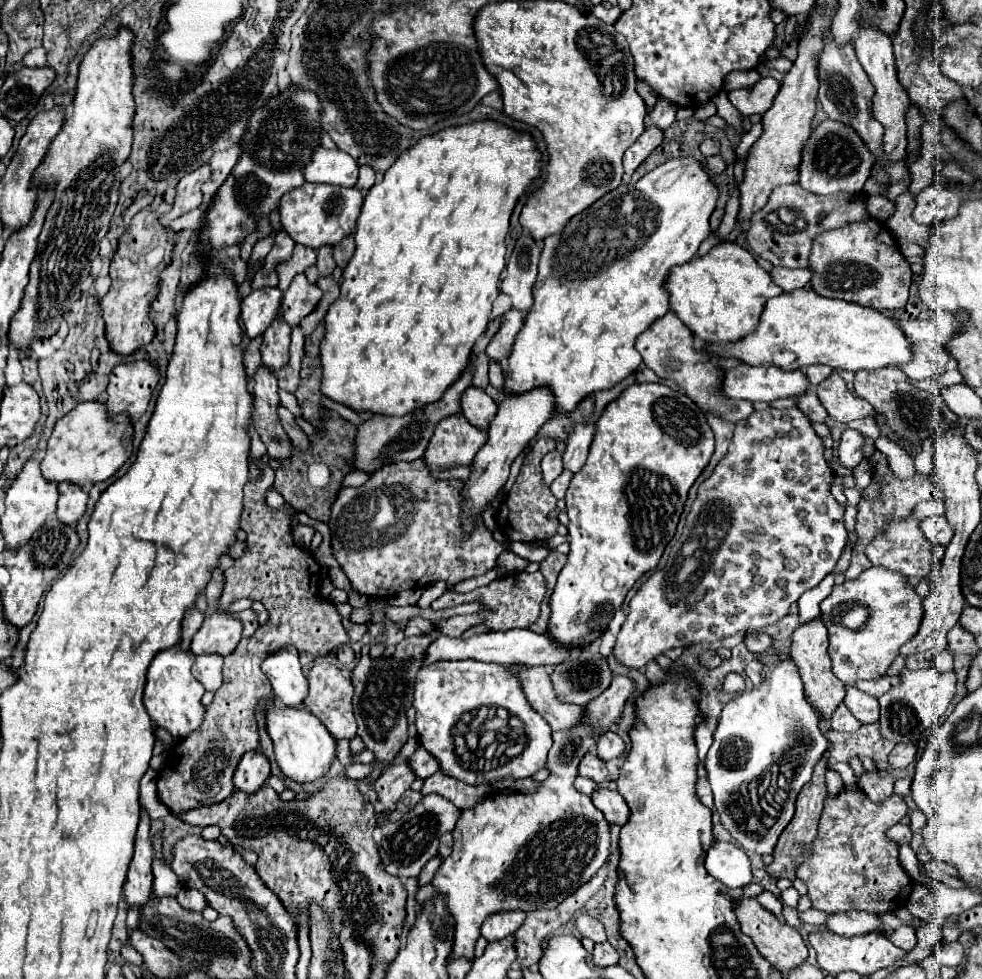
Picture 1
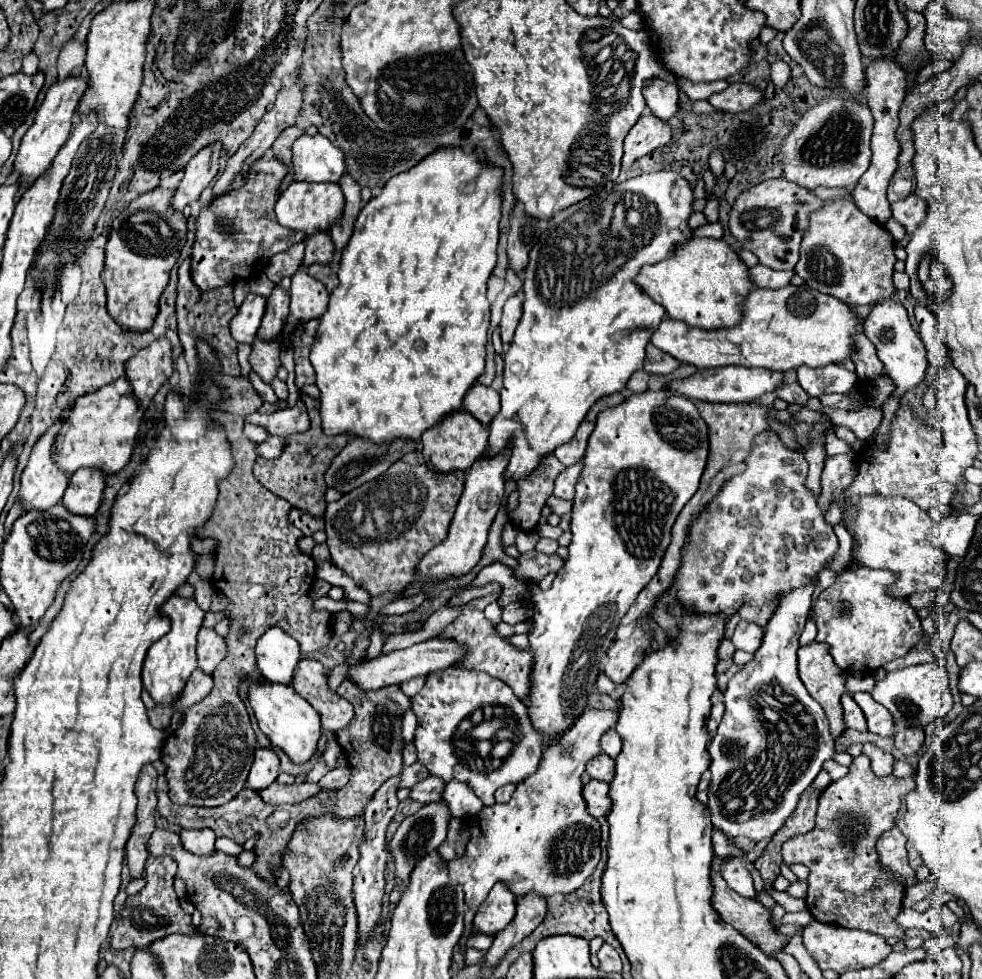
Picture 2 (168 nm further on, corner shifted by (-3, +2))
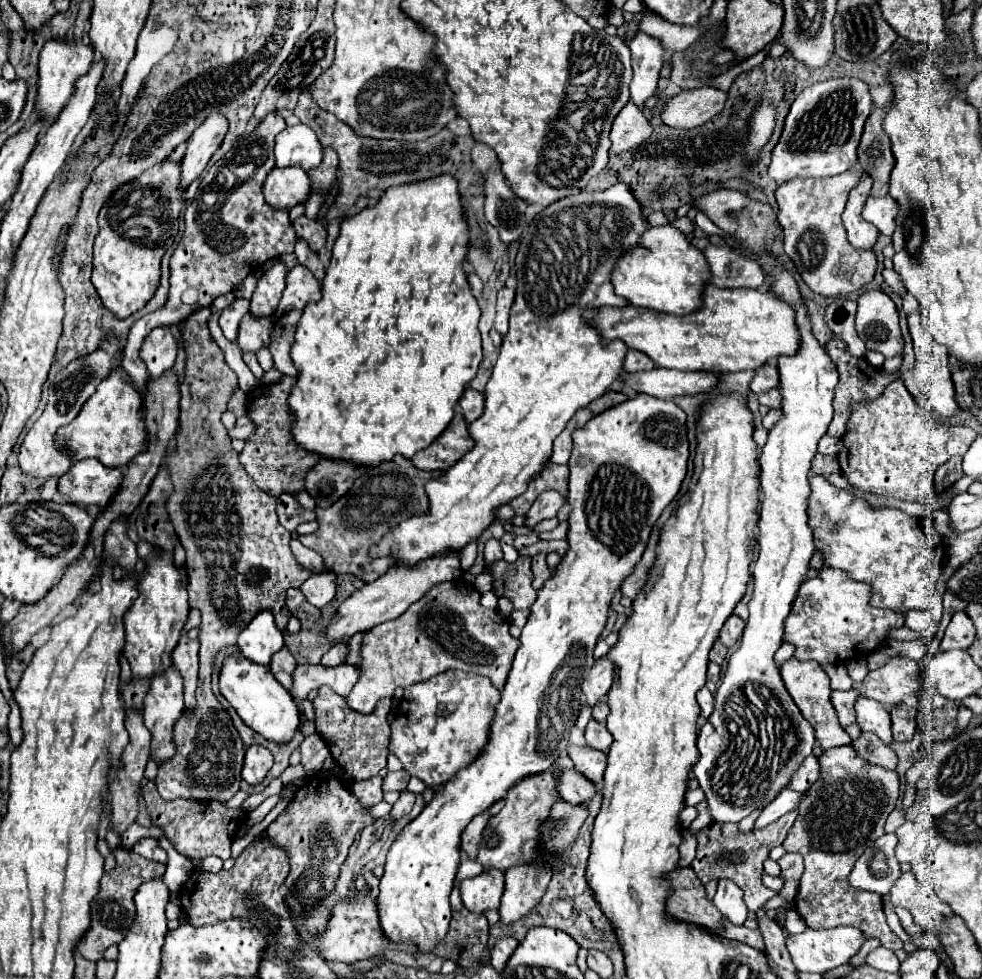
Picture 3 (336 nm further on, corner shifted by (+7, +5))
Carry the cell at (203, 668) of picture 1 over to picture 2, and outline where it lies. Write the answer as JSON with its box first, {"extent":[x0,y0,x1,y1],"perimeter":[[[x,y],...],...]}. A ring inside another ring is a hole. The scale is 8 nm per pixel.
{"extent":[174,668,214,710],"perimeter":[[[196,668],[188,680],[188,686],[184,688],[184,694],[180,696],[180,702],[176,702],[174,710],[194,706],[212,690],[212,686],[214,686],[214,678],[210,674],[204,674],[200,668]]]}

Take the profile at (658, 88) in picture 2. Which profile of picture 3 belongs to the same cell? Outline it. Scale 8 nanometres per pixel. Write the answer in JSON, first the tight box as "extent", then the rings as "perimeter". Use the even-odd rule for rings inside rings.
{"extent":[628,31,662,107],"perimeter":[[[638,31],[628,47],[632,51],[634,69],[630,93],[632,101],[642,107],[644,101],[656,93],[658,75],[662,69],[662,45],[658,43],[658,39],[650,39],[650,35]]]}

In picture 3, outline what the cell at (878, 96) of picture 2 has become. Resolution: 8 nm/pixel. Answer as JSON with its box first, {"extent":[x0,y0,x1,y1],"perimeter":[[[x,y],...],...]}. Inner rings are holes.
{"extent":[842,175,878,249],"perimeter":[[[862,175],[858,187],[854,187],[850,191],[848,205],[842,215],[846,233],[848,233],[848,241],[856,249],[872,249],[878,239],[878,229],[874,229],[868,221],[862,219],[862,207],[864,207],[866,197],[870,195],[870,185],[872,185],[872,181],[868,179],[868,175]]]}

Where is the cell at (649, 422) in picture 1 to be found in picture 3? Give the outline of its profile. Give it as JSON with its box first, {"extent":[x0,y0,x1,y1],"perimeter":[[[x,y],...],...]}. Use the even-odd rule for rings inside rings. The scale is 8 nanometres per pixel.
{"extent":[378,395,688,953],"perimeter":[[[636,395],[634,399],[628,399],[596,417],[592,417],[584,427],[576,429],[572,433],[572,455],[570,455],[570,461],[568,461],[568,467],[570,467],[570,493],[568,493],[568,503],[572,505],[572,513],[570,513],[570,529],[568,529],[568,543],[570,543],[570,549],[566,553],[566,557],[562,559],[562,563],[556,567],[556,573],[552,579],[546,581],[546,585],[538,591],[538,599],[536,603],[532,605],[532,615],[528,619],[528,623],[524,625],[522,629],[522,635],[520,635],[520,647],[516,651],[516,657],[514,657],[514,663],[512,663],[512,669],[510,669],[510,675],[508,675],[508,681],[502,689],[502,699],[500,703],[496,705],[496,715],[492,719],[492,725],[490,725],[490,743],[482,749],[482,755],[478,759],[474,759],[474,763],[470,763],[470,767],[464,767],[462,771],[458,771],[458,775],[450,781],[446,781],[444,785],[438,787],[434,799],[424,807],[424,811],[414,819],[410,821],[402,831],[400,835],[396,837],[396,841],[392,843],[390,851],[388,851],[388,857],[386,857],[386,871],[384,871],[384,877],[380,879],[380,895],[378,895],[378,911],[380,911],[380,925],[386,933],[386,937],[390,941],[404,941],[404,939],[410,939],[414,941],[422,953],[426,951],[432,951],[434,945],[444,939],[446,931],[448,931],[448,923],[450,923],[450,917],[452,917],[452,909],[450,909],[450,891],[452,891],[452,885],[454,885],[454,877],[458,873],[458,867],[460,867],[460,855],[462,855],[462,849],[460,849],[460,835],[464,833],[466,825],[480,813],[488,811],[496,801],[504,799],[508,789],[512,789],[518,781],[522,781],[524,777],[528,775],[538,775],[546,769],[550,769],[556,759],[566,751],[568,747],[568,741],[570,741],[570,731],[576,723],[576,717],[580,713],[580,685],[582,685],[582,679],[588,675],[590,667],[594,665],[594,659],[592,659],[592,651],[594,651],[594,645],[606,625],[606,611],[610,607],[610,601],[614,597],[616,591],[620,591],[620,585],[622,581],[632,573],[634,565],[640,561],[644,549],[646,549],[646,543],[648,543],[648,537],[650,537],[650,531],[656,523],[656,519],[660,517],[660,513],[664,511],[664,507],[678,495],[680,491],[680,485],[682,485],[682,479],[686,477],[686,465],[688,465],[688,437],[686,437],[686,413],[674,405],[672,401],[662,401],[662,399],[656,399],[656,397],[650,397],[650,395]]]}

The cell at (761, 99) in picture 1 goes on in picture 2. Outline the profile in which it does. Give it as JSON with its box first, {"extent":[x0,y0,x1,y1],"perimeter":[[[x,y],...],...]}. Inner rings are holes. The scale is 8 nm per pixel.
{"extent":[710,82,764,114],"perimeter":[[[738,82],[738,84],[730,84],[724,92],[712,94],[710,104],[718,110],[722,108],[724,112],[738,114],[738,112],[752,110],[752,106],[756,106],[756,102],[760,102],[760,98],[764,98],[764,92],[758,86]]]}

